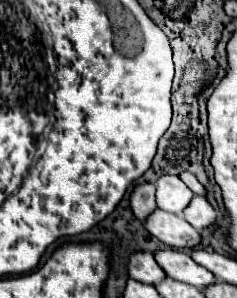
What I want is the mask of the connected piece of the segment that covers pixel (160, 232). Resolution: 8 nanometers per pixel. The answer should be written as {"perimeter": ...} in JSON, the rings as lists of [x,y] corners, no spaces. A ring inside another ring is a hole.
{"perimeter":[[[159,208],[147,216],[145,228],[151,236],[161,240],[165,246],[177,250],[189,250],[201,242],[199,232],[191,224],[187,224],[181,216],[163,212]]]}

